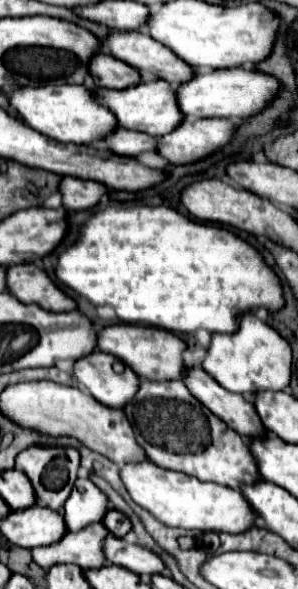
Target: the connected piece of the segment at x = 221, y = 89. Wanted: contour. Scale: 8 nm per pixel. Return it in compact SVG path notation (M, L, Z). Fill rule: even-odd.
M247 62L243 66L233 68L221 68L221 70L197 70L189 82L175 86L175 98L179 110L189 116L189 120L197 118L229 118L229 120L241 120L255 112L259 112L269 98L275 96L279 90L279 84L275 78L257 72L255 64Z

